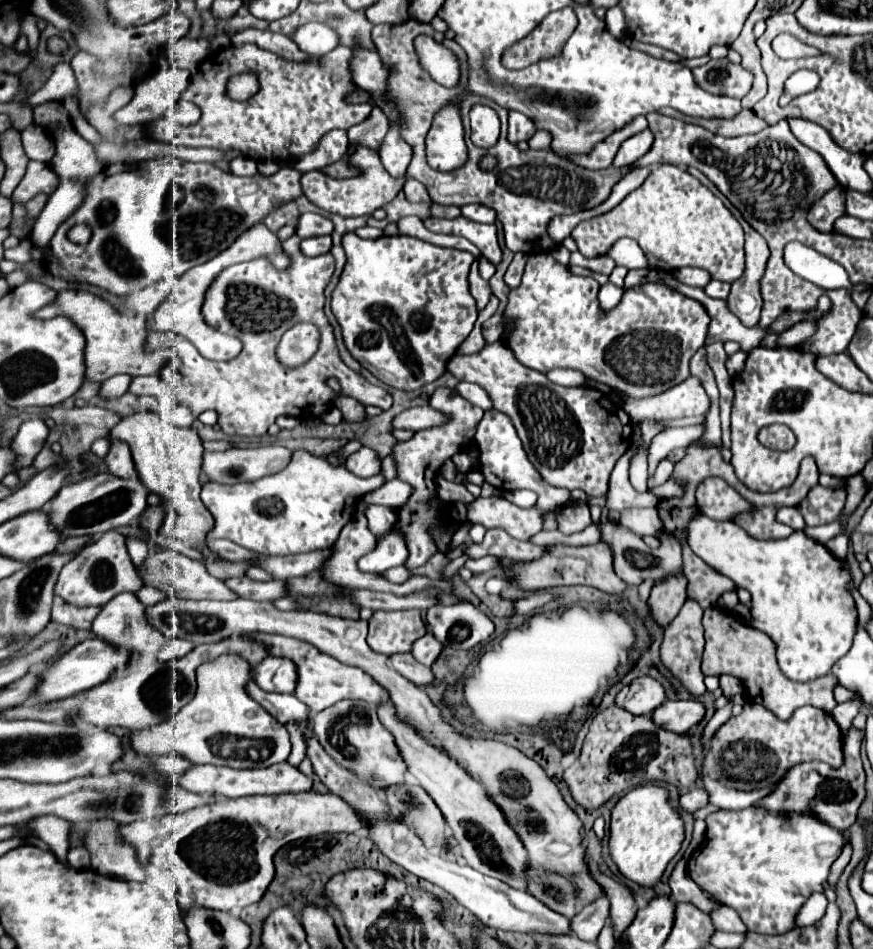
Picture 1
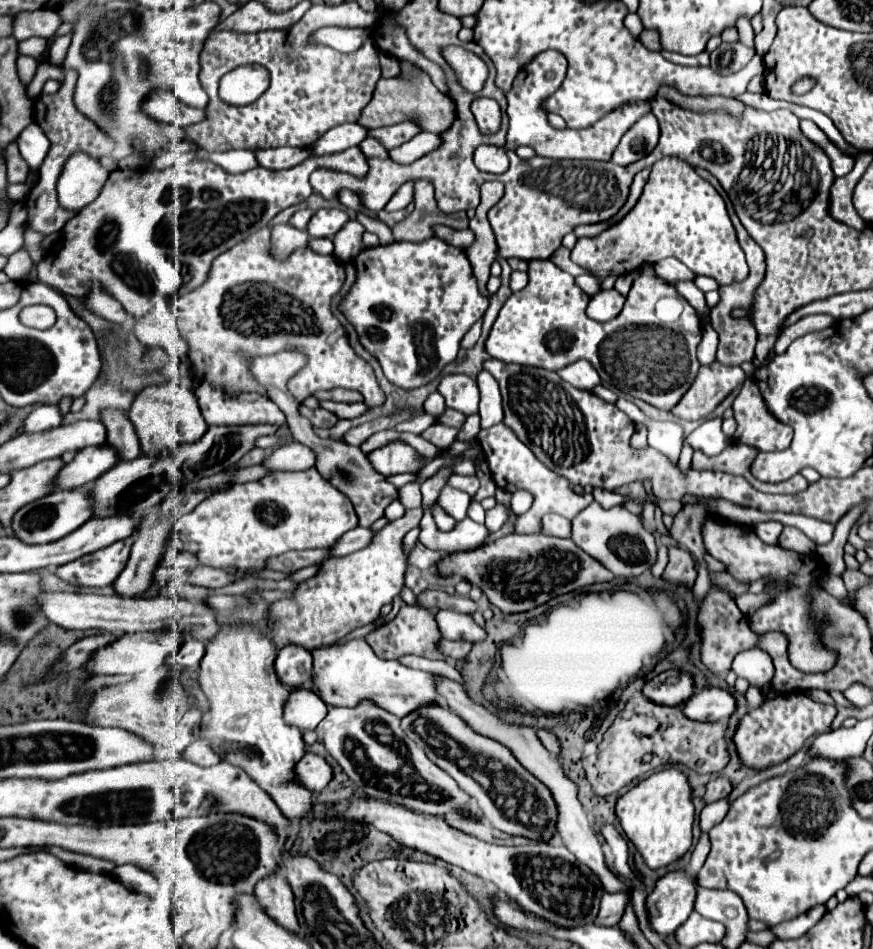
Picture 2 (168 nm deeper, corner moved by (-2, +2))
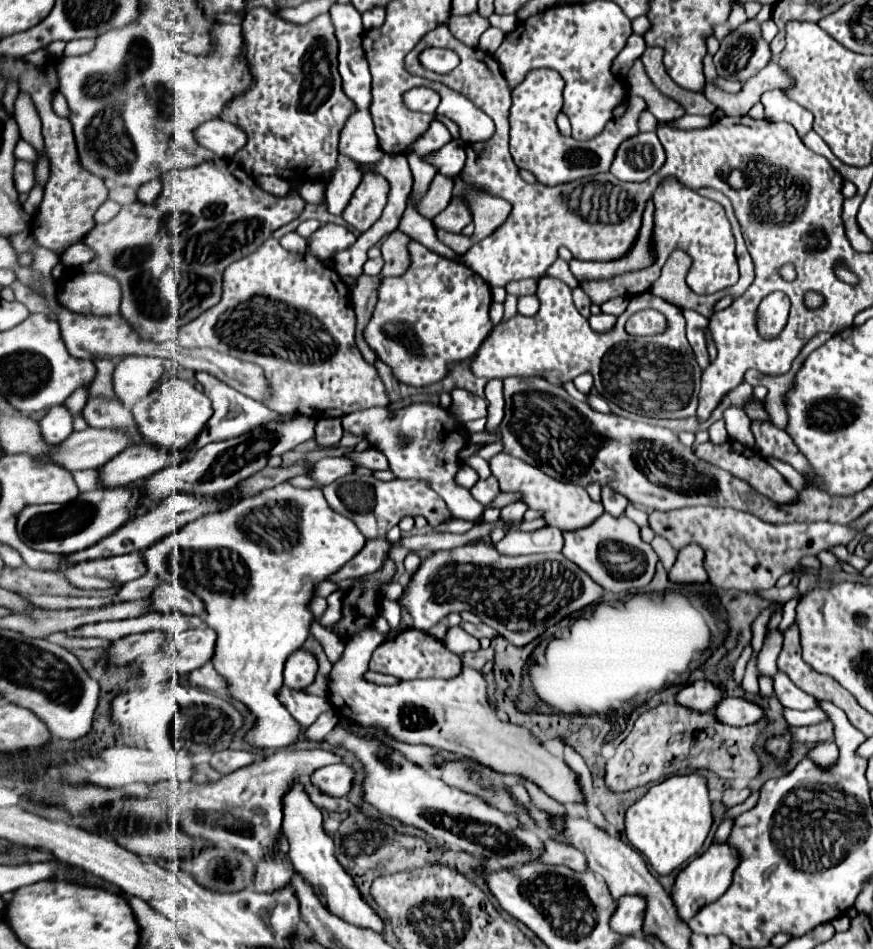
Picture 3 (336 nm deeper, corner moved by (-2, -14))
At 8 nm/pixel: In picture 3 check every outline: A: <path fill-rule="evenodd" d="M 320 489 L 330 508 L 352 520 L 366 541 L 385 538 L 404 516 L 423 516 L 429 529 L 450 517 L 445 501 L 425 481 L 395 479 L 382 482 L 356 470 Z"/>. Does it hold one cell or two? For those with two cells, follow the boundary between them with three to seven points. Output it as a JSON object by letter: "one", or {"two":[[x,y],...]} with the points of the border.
{"A":"one"}

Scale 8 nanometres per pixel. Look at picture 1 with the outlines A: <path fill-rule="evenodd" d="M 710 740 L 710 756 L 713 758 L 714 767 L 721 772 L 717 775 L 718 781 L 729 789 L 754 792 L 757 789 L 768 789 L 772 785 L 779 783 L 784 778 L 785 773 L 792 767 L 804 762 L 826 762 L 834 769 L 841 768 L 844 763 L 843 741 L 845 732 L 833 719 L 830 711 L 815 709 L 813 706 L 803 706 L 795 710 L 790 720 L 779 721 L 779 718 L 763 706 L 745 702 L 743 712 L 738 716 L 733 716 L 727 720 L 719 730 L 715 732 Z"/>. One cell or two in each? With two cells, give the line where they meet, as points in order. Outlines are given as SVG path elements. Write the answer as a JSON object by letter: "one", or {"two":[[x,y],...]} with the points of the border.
{"A":"one"}

